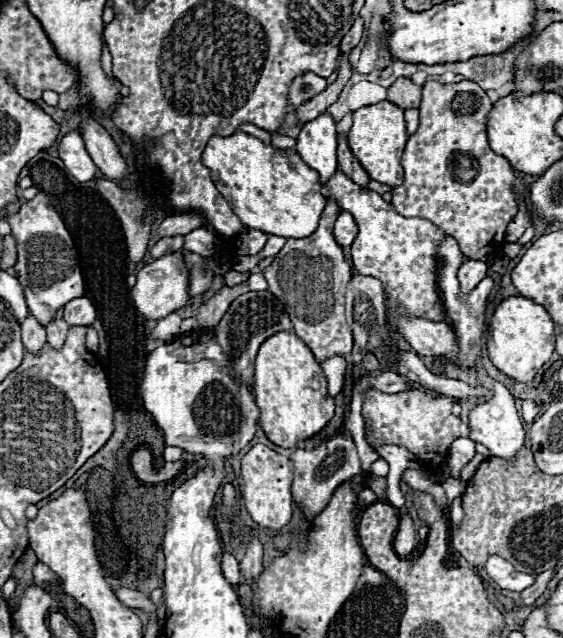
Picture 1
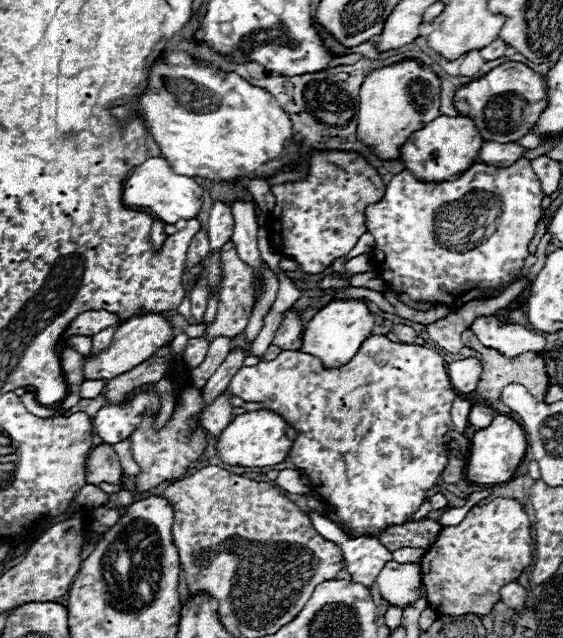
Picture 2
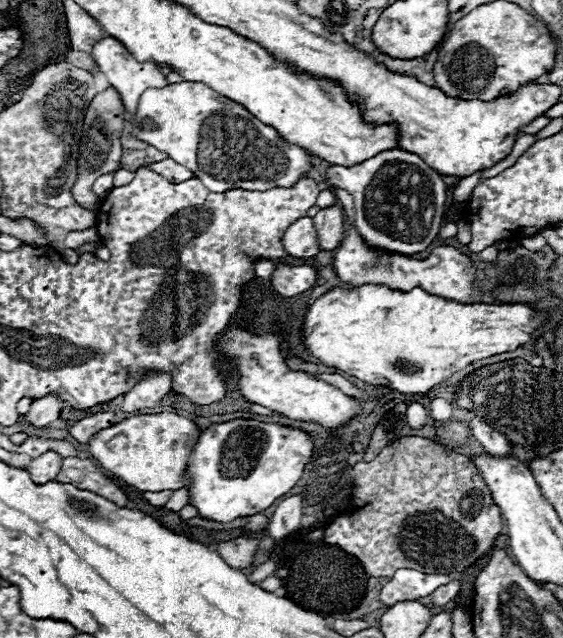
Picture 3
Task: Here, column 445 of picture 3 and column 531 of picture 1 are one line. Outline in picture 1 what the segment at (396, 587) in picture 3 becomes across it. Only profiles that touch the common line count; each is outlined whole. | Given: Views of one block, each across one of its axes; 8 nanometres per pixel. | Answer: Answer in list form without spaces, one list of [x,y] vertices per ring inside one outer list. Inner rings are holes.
[[[500,556],[488,558],[486,572],[500,588],[506,588],[512,592],[522,592],[524,588],[528,588],[536,580],[536,576],[532,576],[532,574],[524,574],[524,572],[514,570],[514,566]]]

